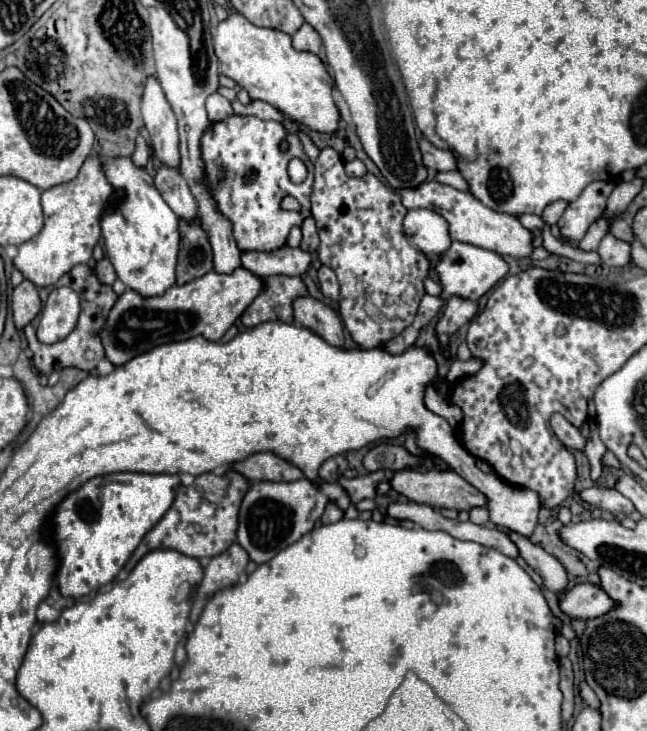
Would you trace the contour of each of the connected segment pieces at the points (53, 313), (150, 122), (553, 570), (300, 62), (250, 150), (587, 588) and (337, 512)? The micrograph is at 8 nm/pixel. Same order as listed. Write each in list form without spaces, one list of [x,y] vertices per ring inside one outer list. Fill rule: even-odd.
[[[58,287],[46,301],[46,311],[38,325],[38,341],[52,345],[66,339],[78,323],[80,299],[70,287]]]
[[[148,75],[144,81],[142,91],[142,117],[144,125],[150,133],[152,147],[160,161],[168,167],[180,165],[180,153],[178,153],[178,127],[176,127],[176,115],[166,101],[166,95],[160,87],[160,81],[154,75]]]
[[[508,533],[510,539],[516,543],[518,551],[520,551],[520,557],[542,577],[544,581],[544,587],[554,591],[554,593],[562,593],[566,589],[566,569],[562,567],[562,563],[548,555],[544,549],[532,545],[526,537],[518,535],[518,533]]]
[[[240,13],[228,15],[224,21],[218,23],[216,35],[214,35],[214,53],[220,61],[222,75],[230,77],[236,85],[248,91],[252,101],[266,101],[272,107],[276,107],[280,113],[284,113],[288,119],[302,123],[310,129],[324,131],[324,133],[334,133],[338,129],[338,109],[332,99],[332,77],[326,71],[326,65],[320,61],[318,55],[306,53],[306,51],[296,51],[290,43],[290,35],[284,35],[282,31],[276,29],[262,29],[254,27],[244,19]]]
[[[230,115],[224,121],[212,123],[202,139],[200,139],[200,149],[202,149],[202,161],[204,161],[204,171],[206,175],[210,175],[210,181],[206,177],[206,183],[210,187],[210,193],[218,205],[218,211],[228,217],[228,221],[232,223],[232,233],[234,239],[238,243],[240,251],[276,251],[286,243],[288,231],[294,225],[300,225],[304,217],[310,215],[310,189],[312,189],[312,181],[314,181],[314,165],[308,161],[302,143],[298,139],[296,133],[286,131],[286,127],[282,123],[276,121],[262,121],[258,117],[242,117],[242,115]],[[286,141],[288,149],[282,151],[280,143]],[[290,159],[302,159],[304,165],[308,167],[308,177],[302,183],[292,183],[288,177],[288,163]],[[286,195],[292,195],[294,199],[298,199],[298,203],[302,205],[302,213],[298,211],[284,211],[282,209],[282,199]]]
[[[590,583],[576,585],[560,597],[560,609],[570,619],[588,621],[608,613],[612,607],[614,601],[608,599],[608,595],[604,595],[604,591],[600,591],[598,585]]]
[[[328,503],[326,509],[324,509],[324,515],[322,515],[322,523],[334,523],[340,521],[344,517],[344,511],[336,505],[336,503]]]

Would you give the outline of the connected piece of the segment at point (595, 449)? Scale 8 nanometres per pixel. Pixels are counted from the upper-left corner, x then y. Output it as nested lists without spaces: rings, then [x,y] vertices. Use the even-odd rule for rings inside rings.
[[[592,421],[592,423],[590,423],[590,437],[588,437],[586,449],[584,449],[584,453],[586,453],[586,457],[588,457],[590,465],[592,465],[592,471],[590,471],[590,479],[592,479],[592,481],[598,481],[600,475],[602,475],[602,463],[600,463],[600,461],[602,461],[604,451],[606,451],[606,447],[604,447],[604,443],[602,443],[600,437],[598,437],[598,427],[596,427],[596,423]]]

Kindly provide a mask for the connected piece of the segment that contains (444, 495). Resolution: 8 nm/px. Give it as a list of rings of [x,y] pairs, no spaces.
[[[408,469],[408,471],[398,471],[394,473],[394,477],[390,479],[390,487],[394,491],[398,491],[400,495],[408,497],[414,503],[422,503],[422,505],[430,505],[436,509],[456,509],[456,511],[470,511],[472,507],[484,507],[486,499],[484,495],[480,495],[480,491],[476,491],[468,481],[464,481],[460,475],[456,475],[454,471],[416,471],[416,469]]]

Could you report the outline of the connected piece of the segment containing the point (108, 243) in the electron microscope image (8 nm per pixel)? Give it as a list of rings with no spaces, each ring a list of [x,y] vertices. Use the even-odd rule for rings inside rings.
[[[112,157],[112,159],[104,161],[104,175],[106,175],[108,183],[114,187],[114,191],[124,191],[122,197],[118,197],[116,193],[110,197],[110,207],[102,213],[102,219],[100,219],[106,255],[108,255],[110,263],[114,265],[118,277],[124,281],[124,285],[128,289],[134,289],[144,297],[162,295],[168,287],[172,287],[176,283],[174,269],[176,269],[176,255],[178,255],[178,241],[180,241],[178,217],[166,205],[166,201],[160,197],[156,187],[152,187],[154,183],[152,183],[152,177],[148,175],[148,171],[144,167],[136,167],[130,157]]]

